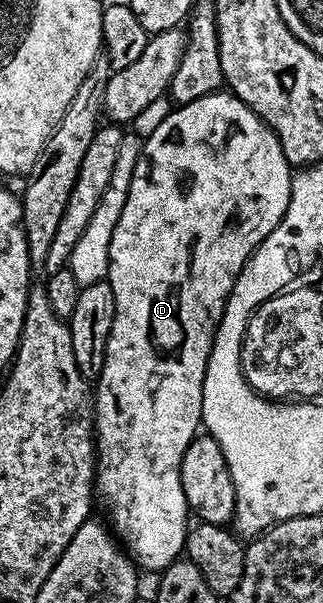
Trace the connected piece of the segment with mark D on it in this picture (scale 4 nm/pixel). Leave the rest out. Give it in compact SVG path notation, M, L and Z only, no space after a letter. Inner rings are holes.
M216 91L209 95L205 95L201 99L193 99L193 103L189 103L188 105L172 108L168 117L161 120L161 125L157 127L157 131L154 131L153 134L149 135L142 142L142 149L139 158L136 161L136 167L133 168L132 179L129 183L128 198L123 201L120 218L117 219L117 227L113 227L113 239L109 243L109 259L111 260L111 265L107 268L105 279L111 284L111 290L115 296L115 318L113 319L113 327L109 331L105 363L101 367L101 375L93 385L93 404L95 406L95 456L97 458L95 484L93 489L97 494L98 500L100 497L100 499L107 504L108 511L111 512L111 521L109 520L109 525L113 530L114 536L118 538L122 548L126 550L131 560L135 562L140 570L156 569L156 571L162 571L168 569L172 563L180 560L181 554L184 552L187 544L187 534L189 532L189 524L187 525L189 510L187 508L187 500L185 499L185 491L181 491L181 459L185 455L185 447L189 447L189 443L197 436L201 429L201 422L203 420L203 384L205 383L205 371L207 370L207 364L209 363L209 355L211 354L211 348L215 342L215 332L219 329L219 324L223 318L223 312L227 306L229 295L233 291L233 287L237 283L241 271L247 266L247 260L254 255L257 246L270 235L273 231L273 227L277 227L277 223L281 223L281 219L289 207L292 176L292 166L288 165L285 155L281 151L281 143L277 139L277 135L249 108L249 106L245 103L241 103L241 99L237 99L234 93L230 91Z

